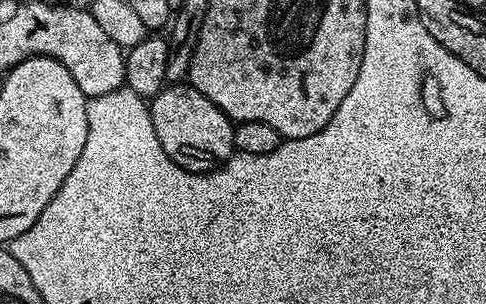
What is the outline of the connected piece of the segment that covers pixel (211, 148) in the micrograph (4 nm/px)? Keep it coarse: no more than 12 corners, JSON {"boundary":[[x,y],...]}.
{"boundary":[[189,83],[149,102],[160,147],[190,173],[234,156],[234,125]]}

